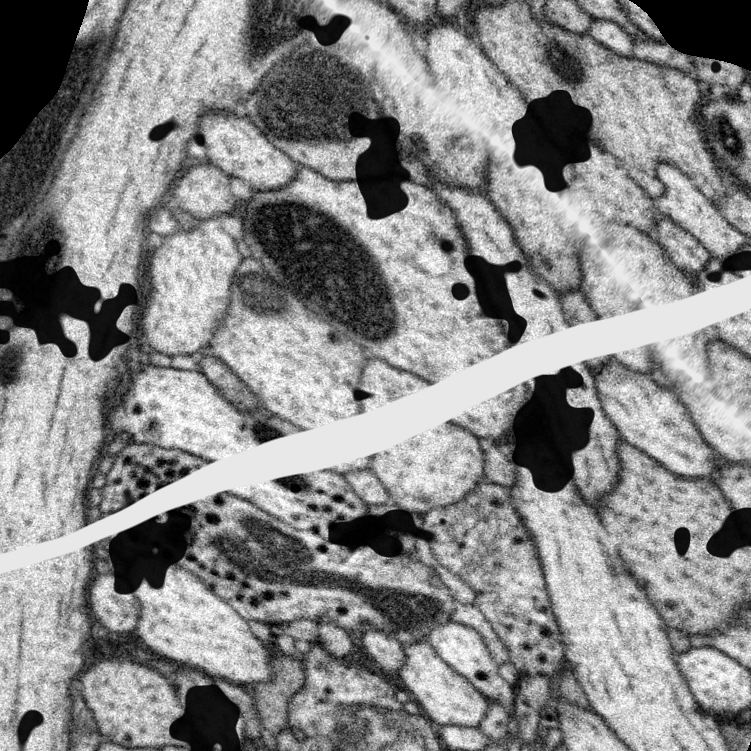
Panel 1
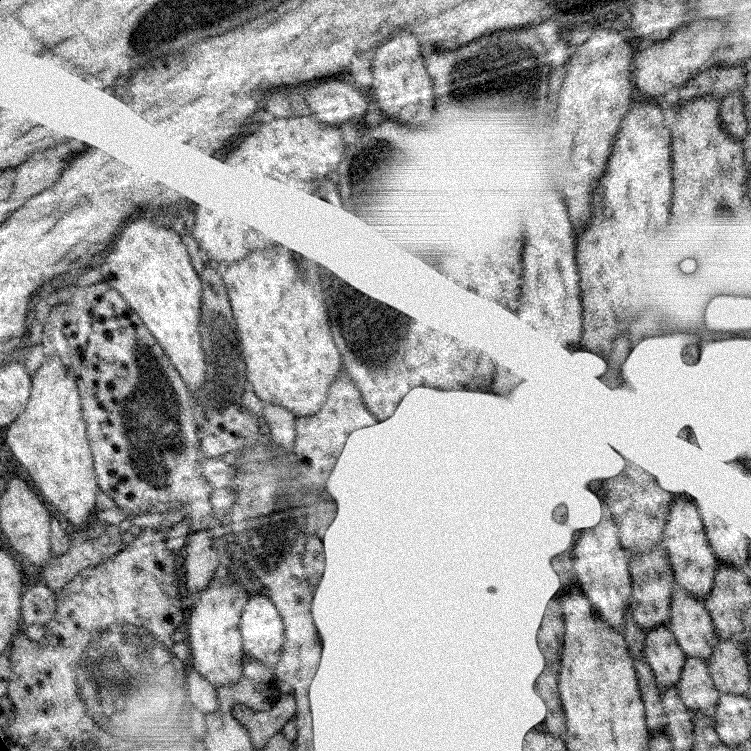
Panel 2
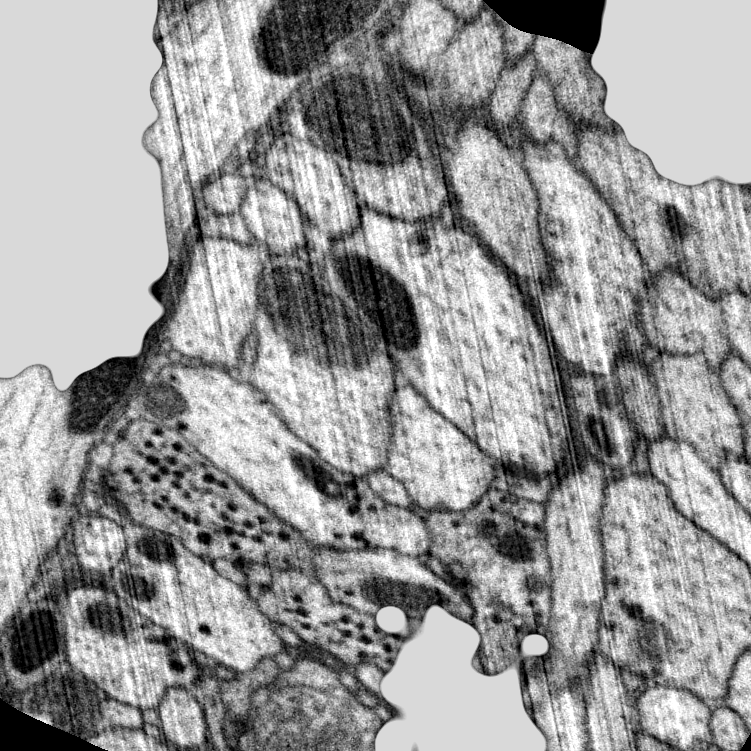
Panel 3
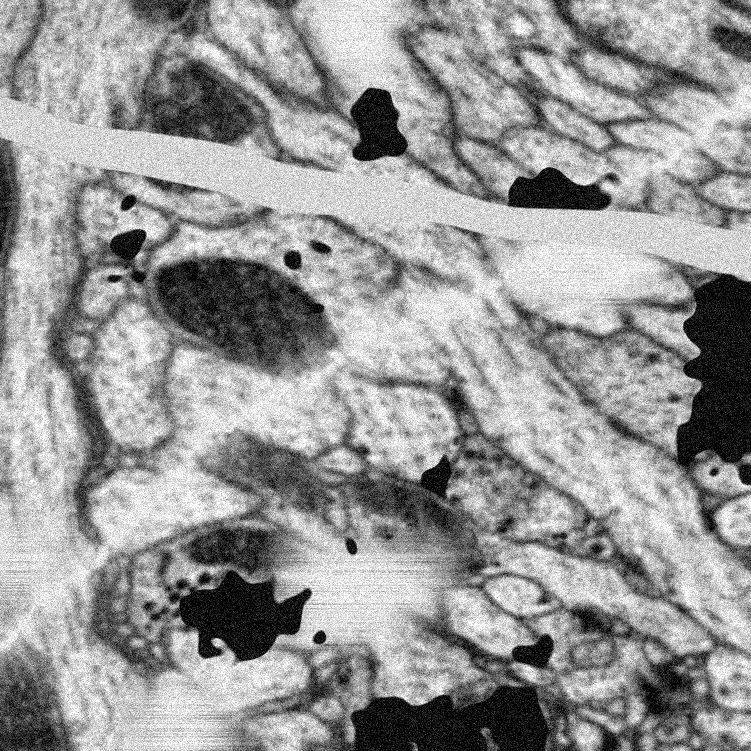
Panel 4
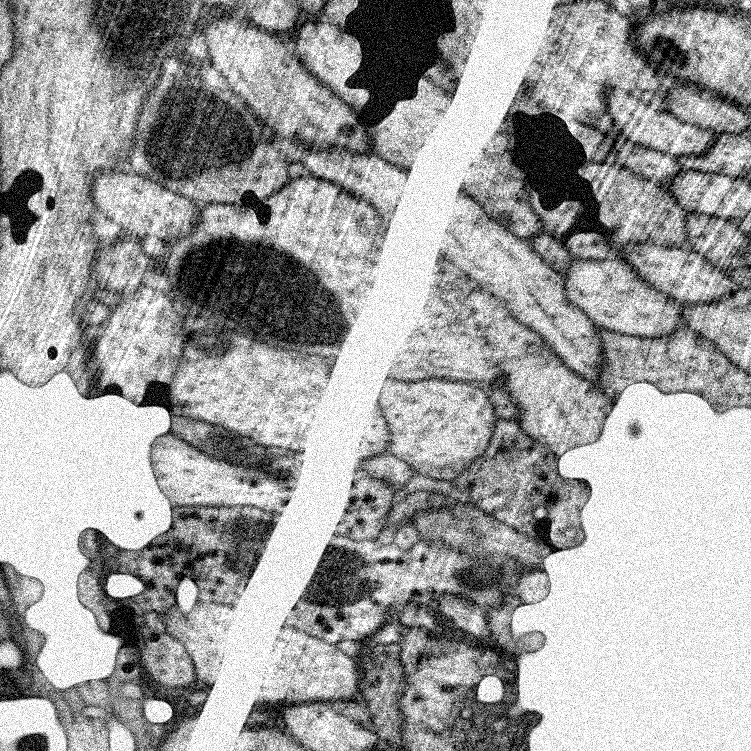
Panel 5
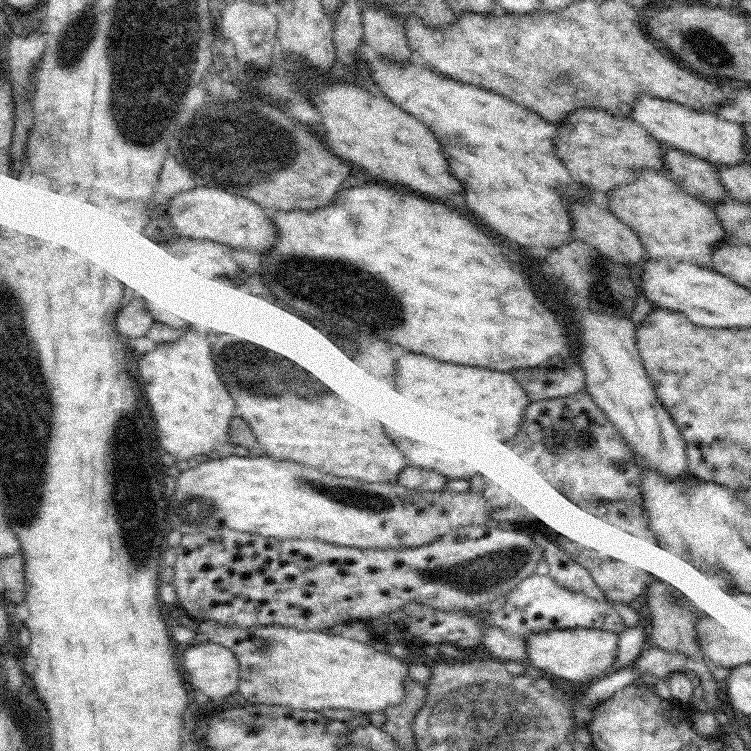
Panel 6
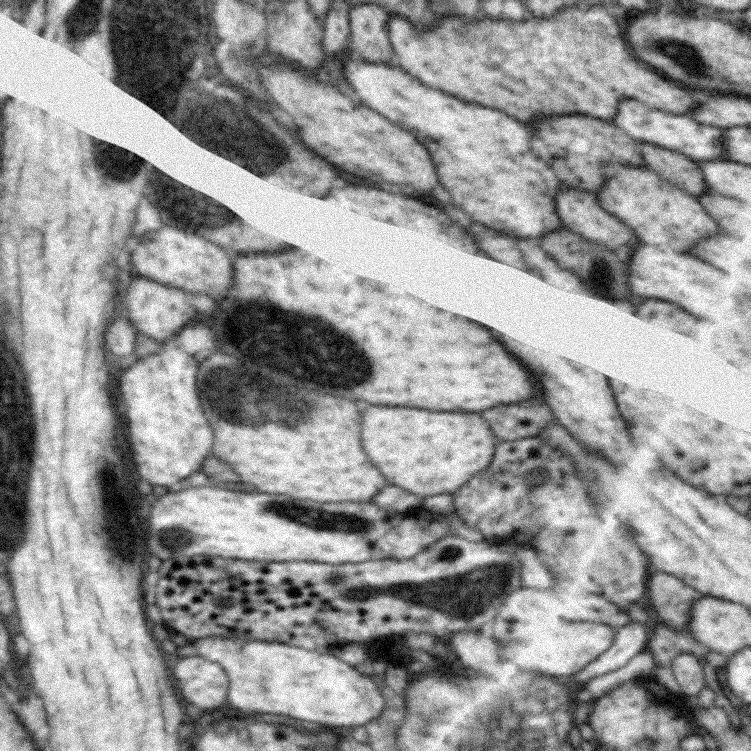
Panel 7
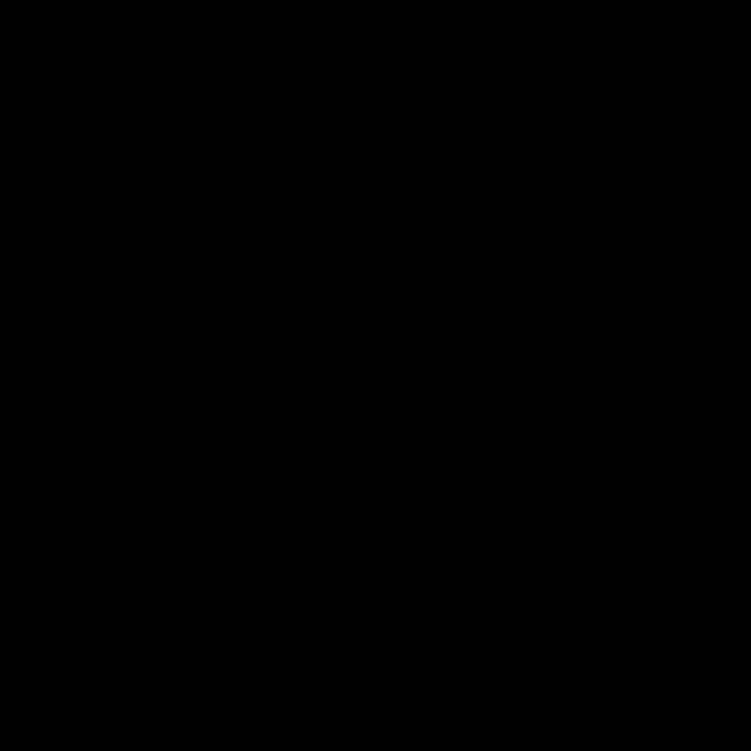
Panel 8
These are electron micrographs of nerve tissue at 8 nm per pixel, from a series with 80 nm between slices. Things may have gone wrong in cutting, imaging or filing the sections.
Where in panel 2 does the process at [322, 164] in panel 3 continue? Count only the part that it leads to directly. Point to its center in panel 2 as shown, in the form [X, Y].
[405, 96]

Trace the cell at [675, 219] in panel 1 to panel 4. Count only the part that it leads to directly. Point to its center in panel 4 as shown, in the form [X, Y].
[603, 105]

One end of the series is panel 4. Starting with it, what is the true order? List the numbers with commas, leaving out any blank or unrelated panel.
4, 2, 5, 1, 7, 6, 3

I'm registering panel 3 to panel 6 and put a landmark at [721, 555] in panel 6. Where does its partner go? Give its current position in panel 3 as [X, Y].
[575, 710]

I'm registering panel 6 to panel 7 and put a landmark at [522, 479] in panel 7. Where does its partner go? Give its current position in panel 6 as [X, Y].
[541, 443]

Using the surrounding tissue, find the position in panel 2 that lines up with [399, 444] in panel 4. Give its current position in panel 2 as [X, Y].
[327, 445]

